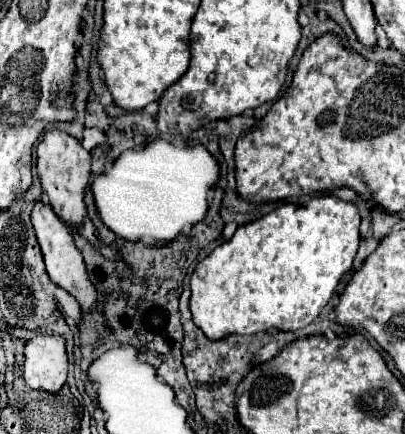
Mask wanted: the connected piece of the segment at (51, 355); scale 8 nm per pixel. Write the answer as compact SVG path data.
M35 336L25 344L23 378L31 390L57 392L67 380L65 340L59 336Z

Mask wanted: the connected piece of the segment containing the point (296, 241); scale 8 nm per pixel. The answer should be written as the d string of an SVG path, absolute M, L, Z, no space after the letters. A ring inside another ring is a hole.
M317 196L317 198L311 198L305 206L295 206L295 204L283 204L279 208L275 208L273 212L269 212L267 216L255 220L255 222L249 222L249 224L243 224L237 228L237 232L233 234L231 240L223 242L221 246L217 246L205 260L201 260L191 276L191 314L193 314L193 322L197 328L203 330L203 334L209 338L209 340L221 340L225 336L231 336L231 334L255 334L255 332L265 332L265 330L271 330L271 328L277 328L277 330L299 330L299 328L305 328L307 324L311 324L319 312L325 308L325 304L329 302L329 298L333 296L333 290L337 288L341 276L351 270L353 266L353 258L357 254L357 248L359 248L359 242L361 242L361 236L359 236L359 224L361 224L361 218L357 214L357 206L351 204L351 202L345 202L345 200L339 200L335 196Z

